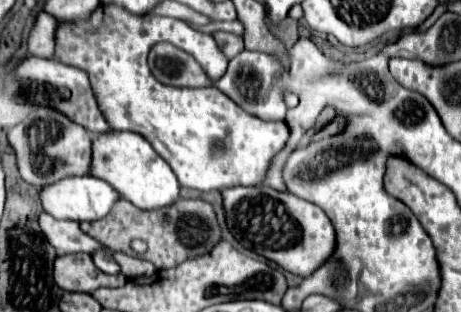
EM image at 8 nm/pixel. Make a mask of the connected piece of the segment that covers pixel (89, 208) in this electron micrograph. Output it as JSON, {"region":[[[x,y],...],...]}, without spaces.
{"region":[[[70,175],[62,177],[62,183],[52,183],[50,187],[42,187],[40,191],[40,203],[46,213],[50,213],[56,219],[72,219],[72,221],[96,221],[108,215],[114,201],[118,199],[118,193],[102,179],[88,175]]]}

